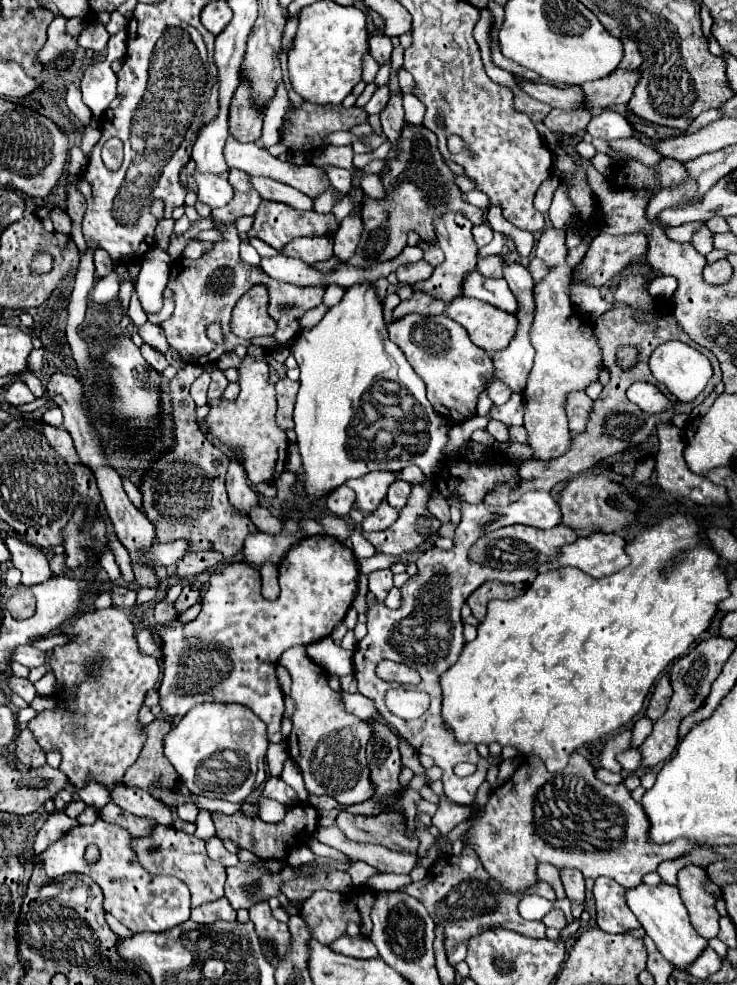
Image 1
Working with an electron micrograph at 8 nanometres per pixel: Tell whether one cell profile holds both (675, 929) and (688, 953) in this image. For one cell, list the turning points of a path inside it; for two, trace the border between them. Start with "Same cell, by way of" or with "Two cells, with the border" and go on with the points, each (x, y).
Same cell, by way of (691, 953)

